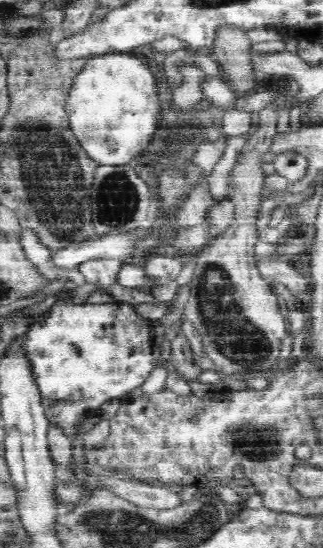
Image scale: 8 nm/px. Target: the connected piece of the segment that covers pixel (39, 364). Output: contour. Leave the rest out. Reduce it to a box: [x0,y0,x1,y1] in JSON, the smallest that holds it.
[25,301,157,435]

